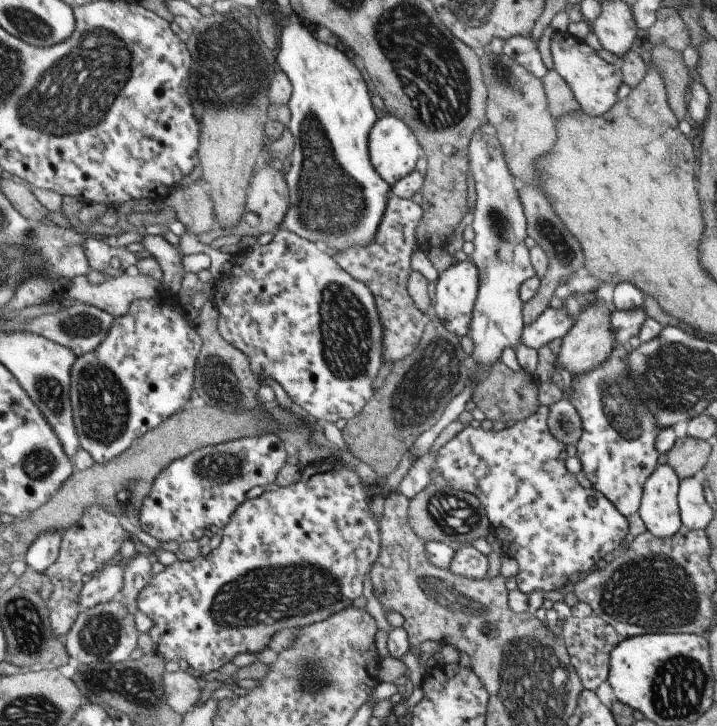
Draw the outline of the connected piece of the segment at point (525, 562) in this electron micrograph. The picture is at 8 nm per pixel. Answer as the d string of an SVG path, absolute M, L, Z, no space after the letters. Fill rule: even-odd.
M540 406L539 410L530 416L527 420L518 421L512 427L505 427L502 430L483 430L481 427L473 428L473 426L464 426L461 432L457 433L451 440L447 441L437 452L437 462L436 467L441 470L440 479L444 480L453 488L453 490L467 491L474 494L479 498L481 504L485 506L487 516L491 521L493 534L496 535L501 541L503 546L503 555L508 555L514 558L518 562L519 571L517 573L516 582L518 583L518 588L523 590L525 594L529 592L538 591L541 593L549 591L567 591L572 586L571 576L577 573L587 574L591 573L591 568L594 570L597 568L597 562L603 560L607 554L612 554L615 550L619 549L623 542L625 542L625 534L628 532L628 522L624 514L605 496L605 494L600 493L597 490L590 490L583 488L577 480L575 474L569 473L565 462L567 462L567 446L557 440L551 430L549 430L549 414L550 407ZM591 496L596 497L596 504L591 504Z

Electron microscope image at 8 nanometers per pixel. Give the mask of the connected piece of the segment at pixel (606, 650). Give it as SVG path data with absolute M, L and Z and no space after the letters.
M592 612L585 618L565 618L565 626L563 626L563 635L565 636L564 645L568 647L571 655L573 668L577 670L585 689L597 690L603 682L608 681L610 674L611 653L617 645L622 641L619 632L615 630L603 618Z

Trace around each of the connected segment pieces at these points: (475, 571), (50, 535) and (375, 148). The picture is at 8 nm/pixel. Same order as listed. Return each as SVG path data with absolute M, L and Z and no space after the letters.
M472 544L462 545L456 550L455 558L450 566L453 574L472 579L488 577L489 557L481 554Z
M51 530L51 532L41 534L26 554L27 568L45 574L49 566L57 562L63 542L63 533L63 530L57 530L57 532Z
M391 114L381 117L373 127L369 138L369 154L372 155L373 166L389 186L395 186L400 180L408 177L418 168L420 158L425 156L420 139L415 131L404 121Z

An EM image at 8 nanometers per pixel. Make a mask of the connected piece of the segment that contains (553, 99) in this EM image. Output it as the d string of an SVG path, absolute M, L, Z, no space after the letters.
M553 68L544 76L545 88L549 94L549 106L552 106L555 118L564 117L565 114L582 110L581 103L577 100L569 83Z

